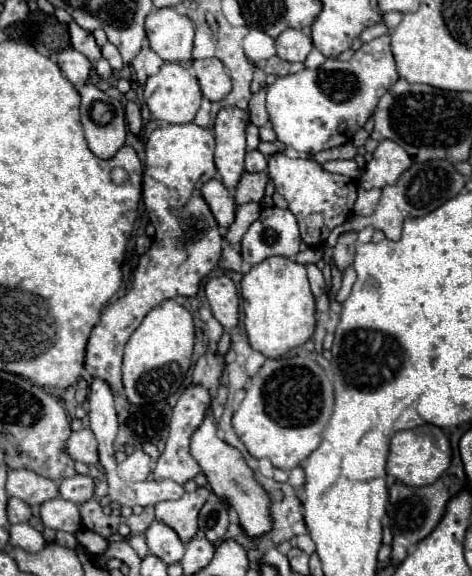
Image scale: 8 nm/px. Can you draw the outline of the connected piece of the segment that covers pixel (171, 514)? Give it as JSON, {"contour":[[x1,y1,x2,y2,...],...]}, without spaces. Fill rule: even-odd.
{"contour":[[197,487,195,491,187,491,177,501,161,501,155,505,157,521,175,529,181,541,187,543,197,533,197,515,207,497,209,491,205,487]]}

